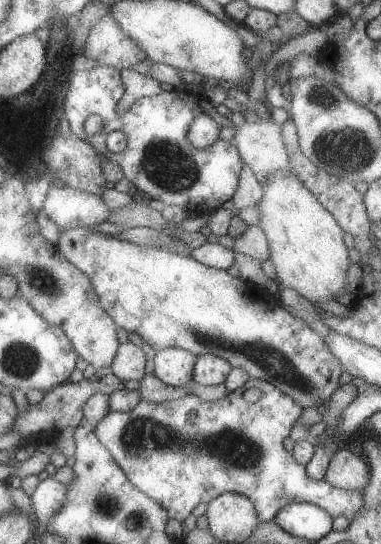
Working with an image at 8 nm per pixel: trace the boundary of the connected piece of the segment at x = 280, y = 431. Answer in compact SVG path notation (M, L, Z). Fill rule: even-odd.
M248 378L244 384L228 391L220 400L205 401L192 394L159 403L141 400L129 411L109 411L93 431L126 478L140 492L158 503L169 518L180 523L196 505L208 504L213 498L226 492L249 498L257 517L264 522L272 521L276 512L290 503L312 503L325 510L332 518L342 515L350 522L362 506L363 493L339 489L326 479L317 481L308 478L304 466L300 466L292 458L291 452L287 452L282 445L282 440L289 436L302 409L290 396L282 394L269 382ZM250 387L262 392L262 396L255 402L242 398L242 392Z

